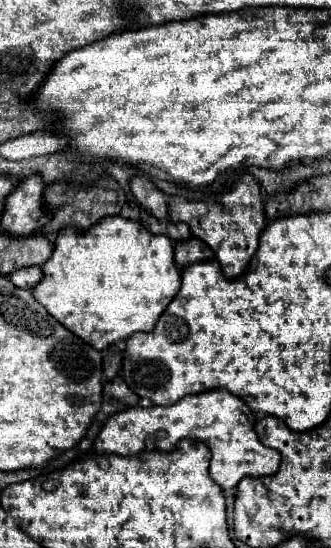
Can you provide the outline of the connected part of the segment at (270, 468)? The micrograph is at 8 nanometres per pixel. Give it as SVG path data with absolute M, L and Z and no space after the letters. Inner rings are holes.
M208 390L194 396L184 396L170 406L152 408L128 408L112 414L100 430L94 448L96 452L132 456L144 450L148 436L154 436L156 448L162 452L174 450L174 444L182 438L198 438L208 444L211 459L209 474L220 488L234 488L246 476L262 478L272 476L280 466L280 452L264 446L254 430L254 412L246 402L228 390Z

